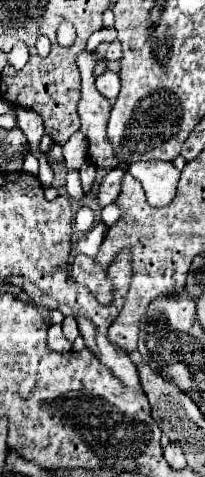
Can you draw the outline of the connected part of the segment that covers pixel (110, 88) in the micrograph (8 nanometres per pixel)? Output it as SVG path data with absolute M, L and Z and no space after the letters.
M103 72L101 76L97 76L97 80L95 80L95 86L97 86L97 90L101 92L101 96L105 96L105 98L109 98L111 102L117 98L117 94L119 94L119 76L115 74L115 72Z

